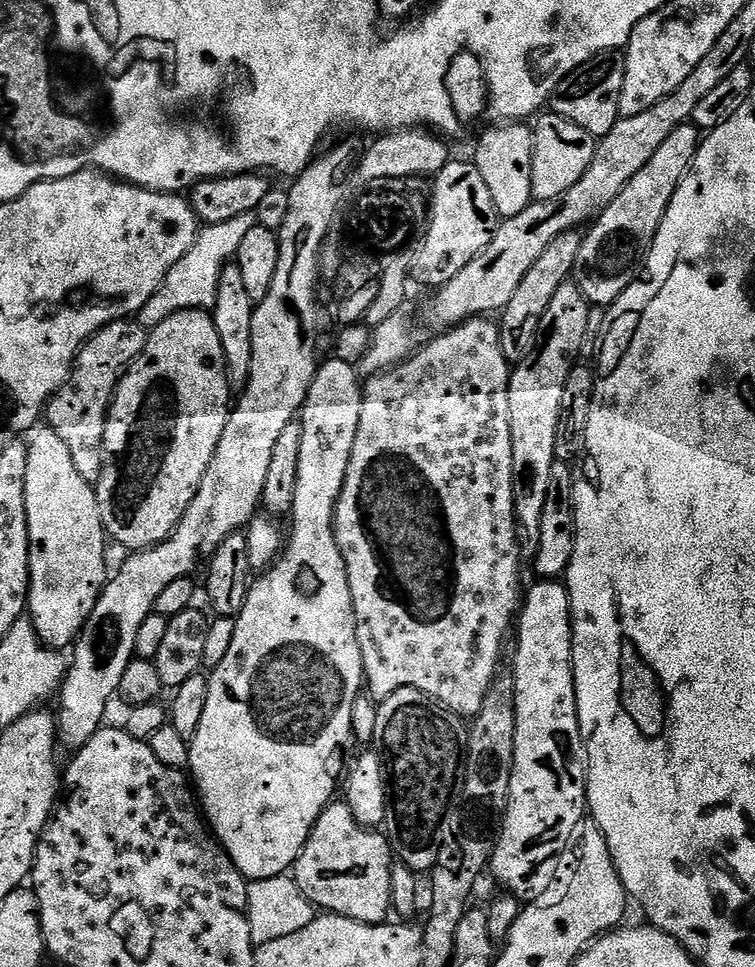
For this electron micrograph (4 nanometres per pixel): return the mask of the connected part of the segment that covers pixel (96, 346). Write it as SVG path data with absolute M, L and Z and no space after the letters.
M132 318L114 320L106 327L96 332L85 342L84 347L76 356L76 362L72 365L72 375L59 390L56 395L48 401L46 409L46 424L66 442L70 449L70 455L74 457L74 467L78 469L78 474L86 478L86 482L95 486L104 473L104 439L106 438L106 418L112 405L112 399L116 393L116 387L120 385L120 379L127 372L128 368L144 352L144 347L148 341L149 329L144 328Z

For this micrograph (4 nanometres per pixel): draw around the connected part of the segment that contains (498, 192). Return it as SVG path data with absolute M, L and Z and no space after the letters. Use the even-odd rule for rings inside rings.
M504 122L501 125L501 128L492 128L481 134L480 141L476 144L474 163L478 174L482 174L482 179L490 189L490 198L494 198L497 217L507 218L522 214L522 210L526 210L533 203L530 170L534 138L533 129L527 123Z

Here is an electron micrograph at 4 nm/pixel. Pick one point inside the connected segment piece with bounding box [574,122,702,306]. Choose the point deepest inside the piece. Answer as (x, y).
(613, 251)

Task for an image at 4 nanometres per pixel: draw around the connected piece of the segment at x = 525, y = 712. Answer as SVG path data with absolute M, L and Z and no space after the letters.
M544 578L532 589L527 589L522 600L522 607L518 613L518 632L520 628L520 641L516 644L516 665L510 668L516 678L516 729L514 730L514 770L510 774L510 798L508 809L504 815L504 825L500 831L500 837L496 843L496 849L492 855L490 876L493 876L501 884L505 893L512 893L521 902L539 901L544 892L545 885L552 879L553 868L556 861L551 861L551 854L564 845L565 837L571 832L572 825L588 812L588 750L584 733L580 730L578 722L578 710L576 709L576 683L574 682L574 670L572 669L572 611L570 610L570 598L567 587L563 583L552 578Z

